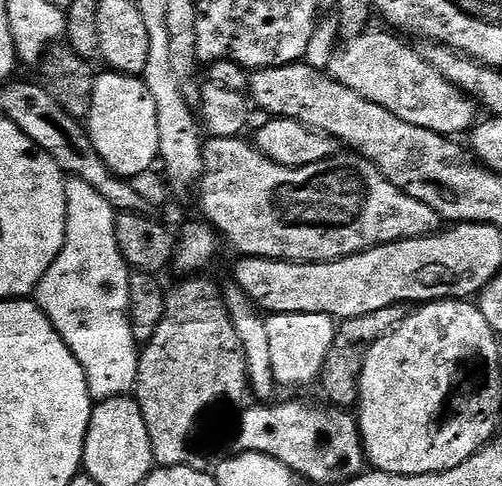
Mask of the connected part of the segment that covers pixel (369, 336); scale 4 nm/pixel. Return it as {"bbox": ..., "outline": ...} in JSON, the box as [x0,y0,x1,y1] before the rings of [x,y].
{"bbox":[317,303,412,411],"outline":[[[408,303],[393,304],[389,308],[381,308],[377,312],[365,312],[365,316],[344,318],[335,327],[333,344],[329,344],[329,356],[325,356],[325,364],[317,379],[317,386],[323,389],[328,403],[339,409],[350,411],[359,400],[359,377],[363,367],[365,348],[385,336],[394,326],[399,326],[411,315],[412,307]]]}

